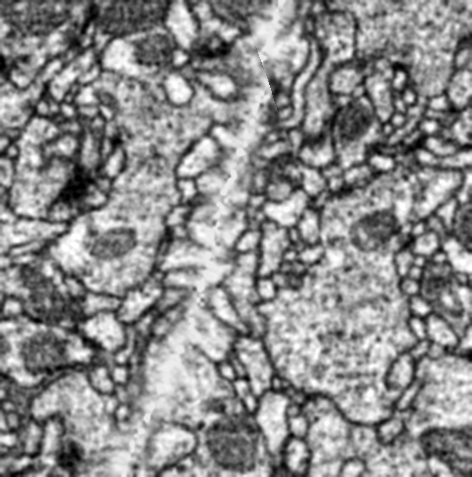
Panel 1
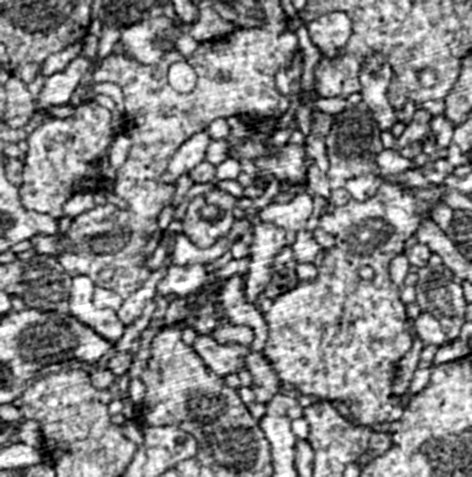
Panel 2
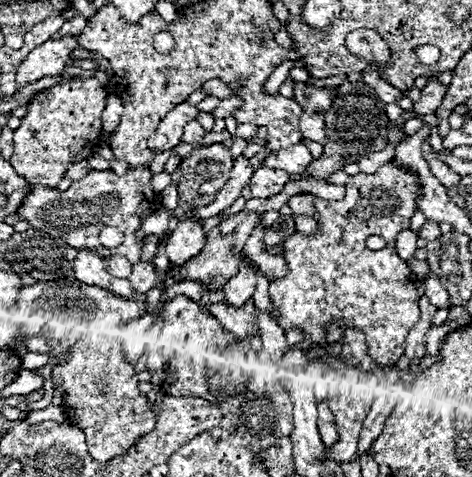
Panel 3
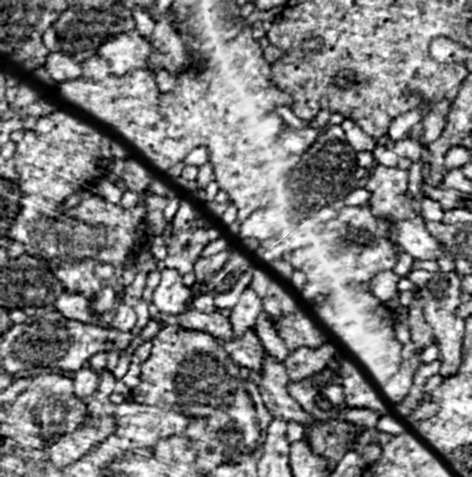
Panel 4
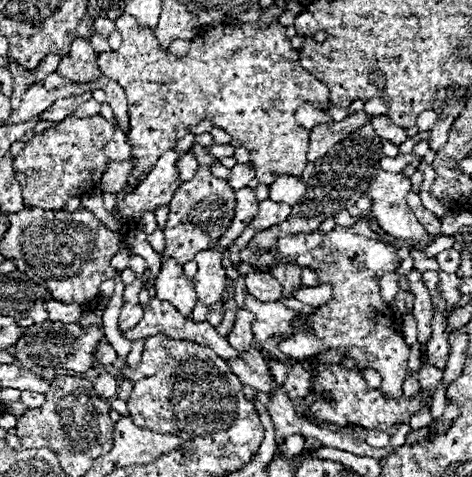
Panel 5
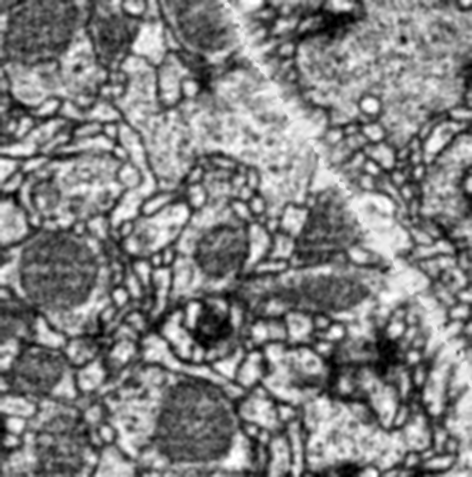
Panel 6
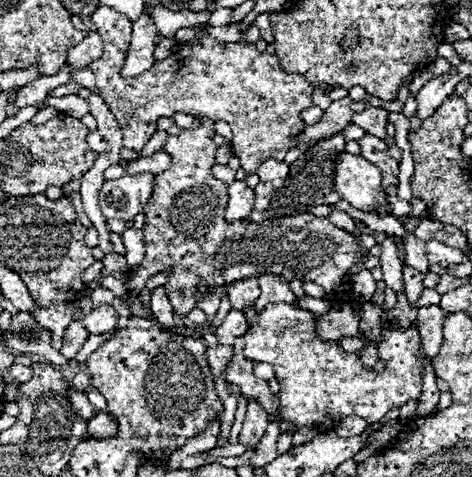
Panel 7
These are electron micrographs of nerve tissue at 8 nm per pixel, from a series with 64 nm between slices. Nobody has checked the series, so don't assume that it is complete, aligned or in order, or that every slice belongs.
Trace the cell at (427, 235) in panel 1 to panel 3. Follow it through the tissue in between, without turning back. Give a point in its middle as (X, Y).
(430, 231)

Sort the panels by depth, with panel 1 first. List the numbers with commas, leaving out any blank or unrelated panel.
1, 2, 3, 4, 5, 6, 7

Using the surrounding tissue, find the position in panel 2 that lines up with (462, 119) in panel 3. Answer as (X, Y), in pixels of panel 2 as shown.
(454, 149)

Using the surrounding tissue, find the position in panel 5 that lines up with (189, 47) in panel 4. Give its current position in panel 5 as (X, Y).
(196, 10)

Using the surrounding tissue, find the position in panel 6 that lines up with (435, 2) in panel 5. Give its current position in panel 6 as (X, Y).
(434, 40)

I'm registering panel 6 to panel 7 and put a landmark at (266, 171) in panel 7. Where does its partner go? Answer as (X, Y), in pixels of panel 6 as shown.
(289, 213)

